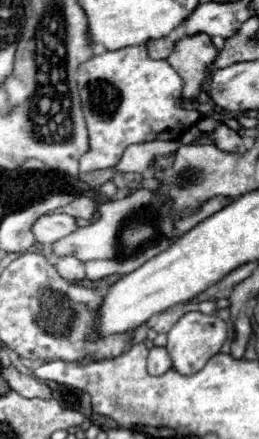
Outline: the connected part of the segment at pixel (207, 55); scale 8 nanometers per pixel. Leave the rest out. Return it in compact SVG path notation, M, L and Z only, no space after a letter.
M208 34L186 36L176 42L168 62L184 80L184 98L198 98L198 94L204 90L208 68L212 66L216 56L218 52Z

